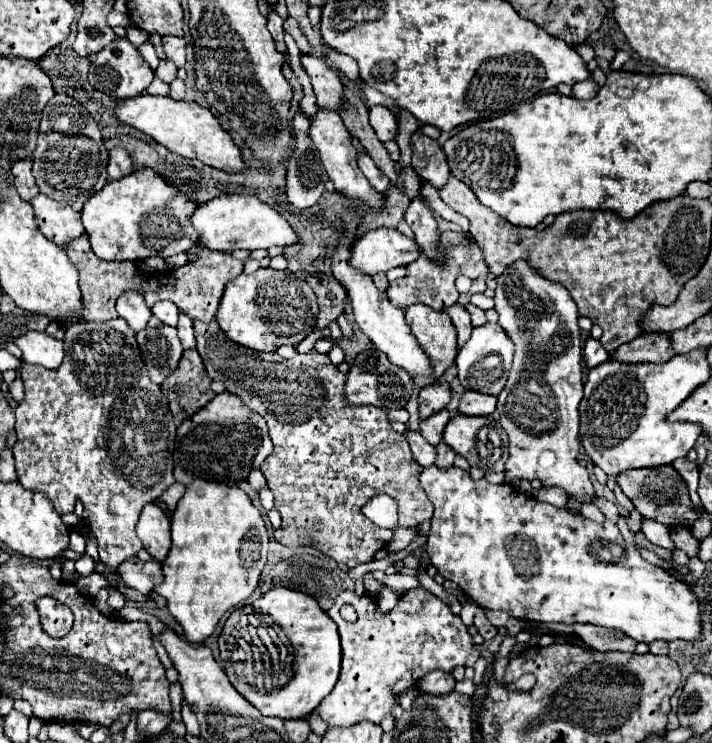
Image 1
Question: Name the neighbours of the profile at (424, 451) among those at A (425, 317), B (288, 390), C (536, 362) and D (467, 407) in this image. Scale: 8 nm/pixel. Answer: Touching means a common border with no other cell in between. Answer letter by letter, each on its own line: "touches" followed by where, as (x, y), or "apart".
A: touches (411, 429)
B: touches (411, 452)
C: apart
D: apart

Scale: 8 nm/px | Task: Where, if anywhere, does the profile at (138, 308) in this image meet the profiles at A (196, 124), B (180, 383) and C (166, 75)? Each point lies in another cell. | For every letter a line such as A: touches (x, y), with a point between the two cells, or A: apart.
A: apart
B: apart
C: apart

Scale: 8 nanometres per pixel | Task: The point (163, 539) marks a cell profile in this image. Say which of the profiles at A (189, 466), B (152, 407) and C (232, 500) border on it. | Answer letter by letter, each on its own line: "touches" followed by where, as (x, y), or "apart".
A: apart
B: touches (138, 521)
C: touches (171, 540)

